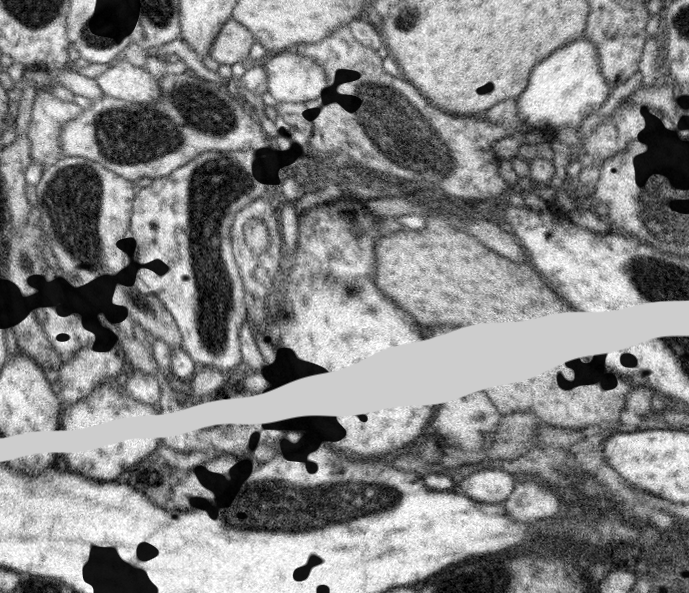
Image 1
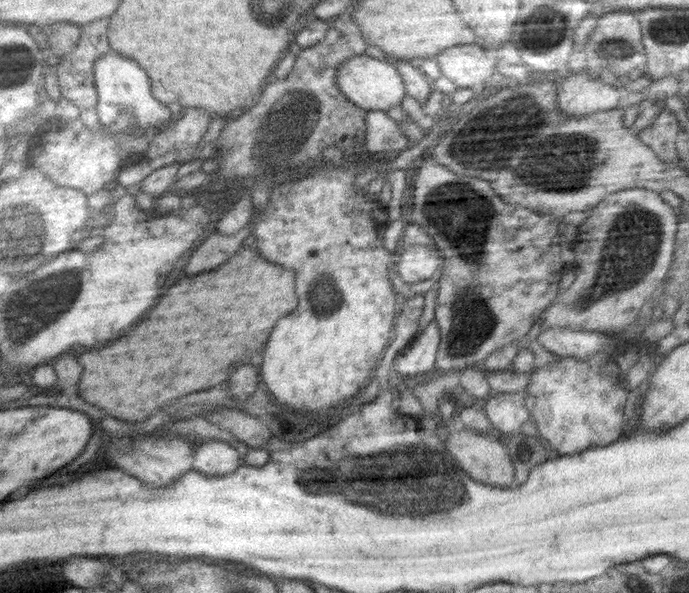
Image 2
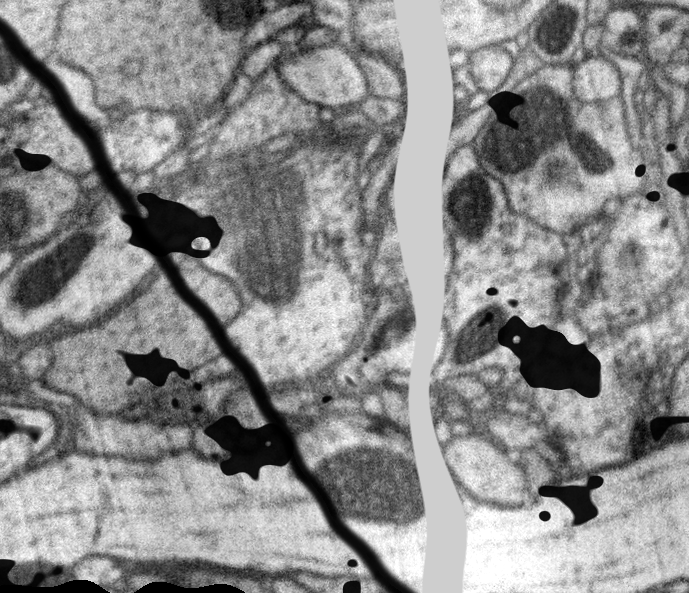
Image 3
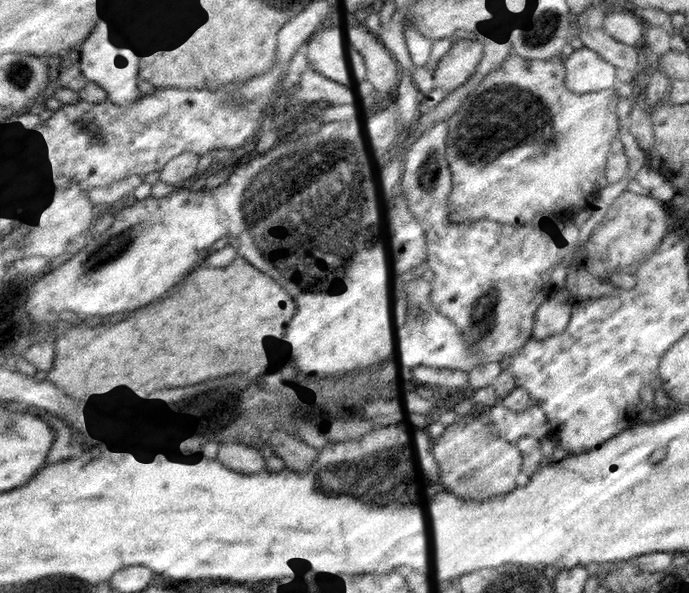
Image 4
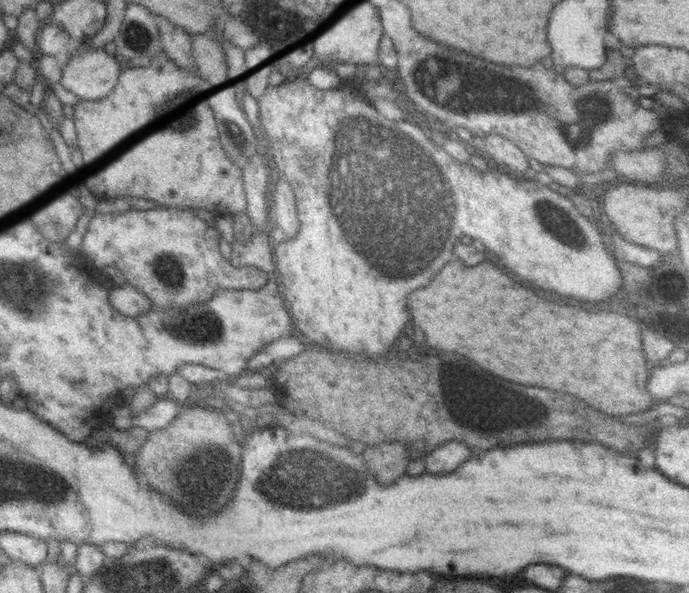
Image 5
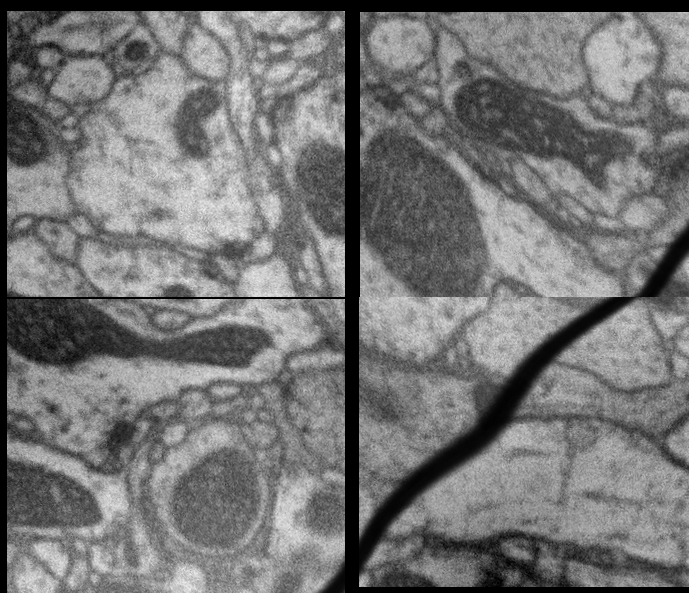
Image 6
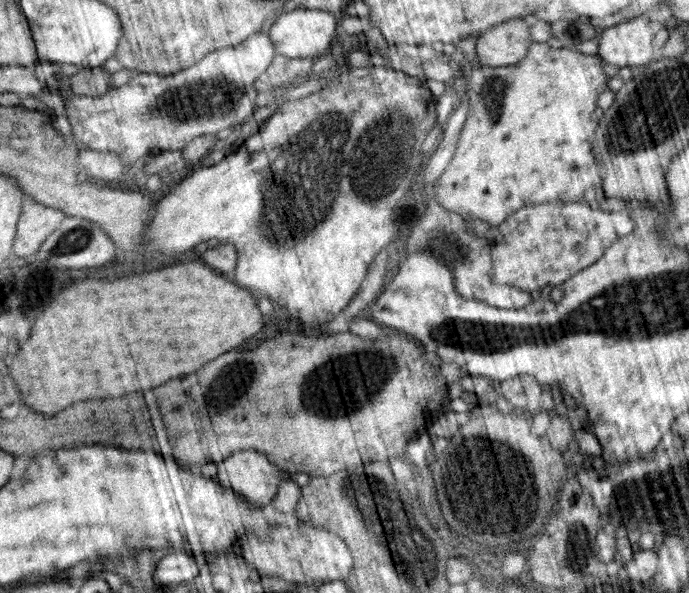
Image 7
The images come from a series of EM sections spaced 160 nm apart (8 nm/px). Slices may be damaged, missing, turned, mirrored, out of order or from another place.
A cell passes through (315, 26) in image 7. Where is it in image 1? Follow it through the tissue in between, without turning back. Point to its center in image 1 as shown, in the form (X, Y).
(292, 79)

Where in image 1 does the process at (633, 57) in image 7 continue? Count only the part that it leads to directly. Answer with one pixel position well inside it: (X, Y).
(134, 85)

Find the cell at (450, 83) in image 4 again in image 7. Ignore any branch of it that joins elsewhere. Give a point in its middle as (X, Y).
(506, 44)

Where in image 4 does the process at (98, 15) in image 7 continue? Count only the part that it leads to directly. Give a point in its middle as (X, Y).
(107, 59)

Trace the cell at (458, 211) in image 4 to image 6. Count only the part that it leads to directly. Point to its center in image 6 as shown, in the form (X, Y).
(152, 158)

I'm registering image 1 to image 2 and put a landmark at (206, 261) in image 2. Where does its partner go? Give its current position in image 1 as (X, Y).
(485, 244)

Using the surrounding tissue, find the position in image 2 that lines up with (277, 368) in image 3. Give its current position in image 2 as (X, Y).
(319, 370)

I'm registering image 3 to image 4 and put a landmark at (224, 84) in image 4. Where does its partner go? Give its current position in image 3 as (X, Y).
(173, 97)

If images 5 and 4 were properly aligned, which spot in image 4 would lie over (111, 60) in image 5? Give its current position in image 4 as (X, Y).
(576, 49)

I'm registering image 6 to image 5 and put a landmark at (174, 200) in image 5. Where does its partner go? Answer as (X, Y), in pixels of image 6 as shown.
(188, 241)

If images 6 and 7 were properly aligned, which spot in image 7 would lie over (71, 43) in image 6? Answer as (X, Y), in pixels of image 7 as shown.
(631, 12)

